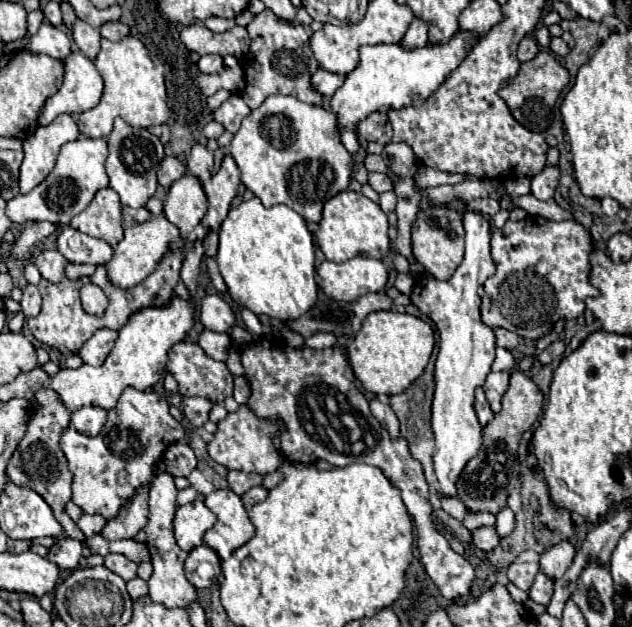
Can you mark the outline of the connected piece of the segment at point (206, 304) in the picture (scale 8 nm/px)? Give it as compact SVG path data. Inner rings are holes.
M207 295L201 301L201 315L199 315L199 319L201 319L205 329L217 331L217 333L229 333L233 323L235 323L235 315L233 315L231 307L219 295Z

